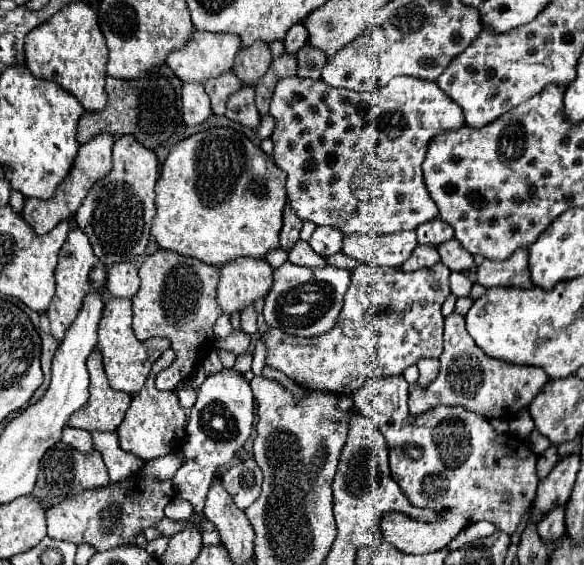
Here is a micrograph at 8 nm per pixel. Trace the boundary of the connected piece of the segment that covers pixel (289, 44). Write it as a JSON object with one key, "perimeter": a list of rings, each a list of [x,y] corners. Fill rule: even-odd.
{"perimeter":[[[302,23],[294,25],[294,29],[290,29],[290,33],[284,37],[284,53],[292,53],[294,55],[300,47],[304,47],[306,37],[308,37],[308,33],[306,33],[304,25]]]}

